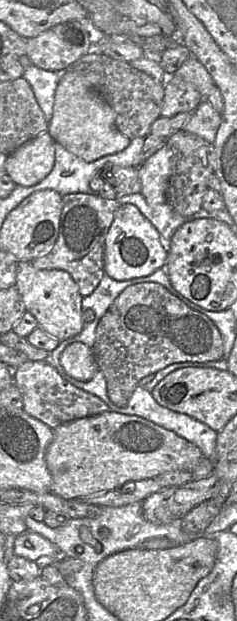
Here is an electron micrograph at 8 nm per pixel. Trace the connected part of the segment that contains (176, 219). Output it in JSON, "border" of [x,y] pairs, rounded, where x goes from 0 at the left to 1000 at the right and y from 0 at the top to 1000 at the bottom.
{"border":[[[591,311],[494,314],[506,329],[565,329],[591,341],[650,362],[692,388],[713,388],[730,375],[781,357],[835,351],[890,349],[890,341],[848,335],[802,348],[768,348],[705,327],[633,330]]]}

